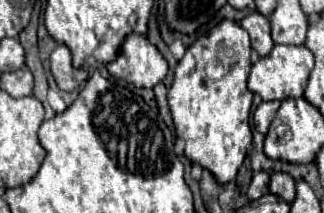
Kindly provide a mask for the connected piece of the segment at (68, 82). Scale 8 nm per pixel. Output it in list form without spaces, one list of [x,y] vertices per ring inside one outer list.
[[[58,45],[52,51],[50,67],[52,67],[52,75],[54,75],[54,79],[62,91],[74,91],[80,85],[78,71],[72,67],[70,49],[66,45]]]

